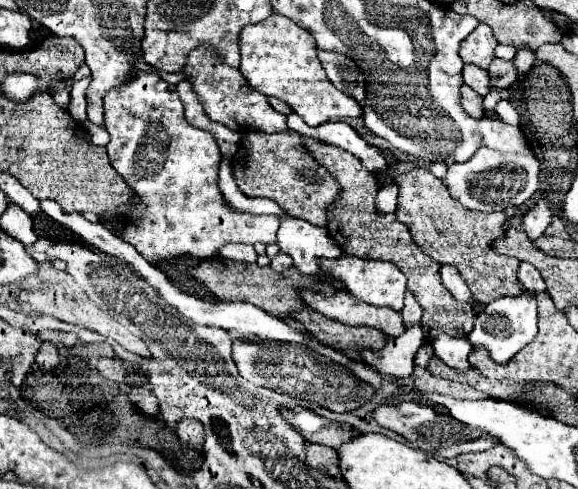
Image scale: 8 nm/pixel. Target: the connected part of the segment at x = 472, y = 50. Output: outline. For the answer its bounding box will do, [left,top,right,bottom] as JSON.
[459,25,497,69]

